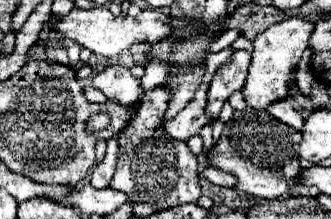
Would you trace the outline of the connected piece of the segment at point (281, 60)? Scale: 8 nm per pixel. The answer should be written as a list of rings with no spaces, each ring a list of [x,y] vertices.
[[[289,16],[279,24],[273,24],[265,32],[255,38],[255,50],[251,58],[251,68],[247,82],[243,86],[243,96],[247,106],[255,110],[265,110],[271,102],[281,100],[289,94],[289,74],[299,64],[305,48],[309,46],[311,32],[315,30],[315,22],[307,20],[307,16]]]

